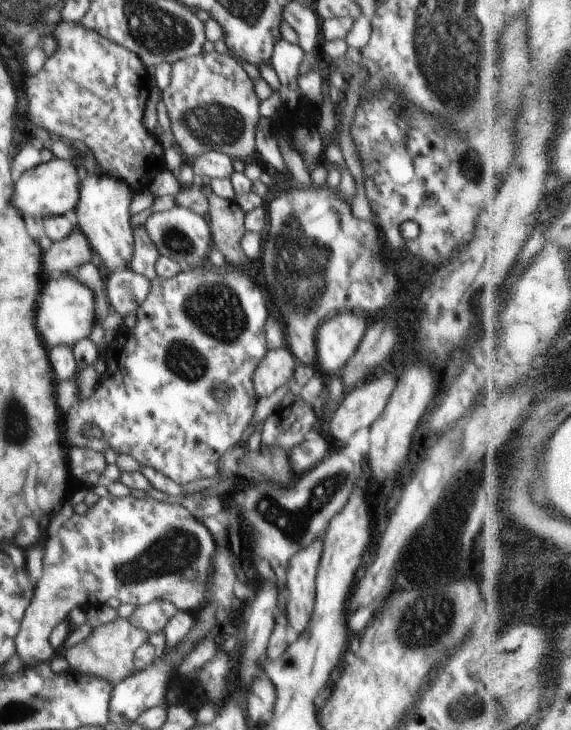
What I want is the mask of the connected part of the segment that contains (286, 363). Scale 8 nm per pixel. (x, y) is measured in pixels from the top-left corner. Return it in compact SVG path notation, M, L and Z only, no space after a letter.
M286 347L278 350L268 349L268 354L260 360L254 370L252 382L258 397L272 396L276 390L286 386L294 376L296 358Z

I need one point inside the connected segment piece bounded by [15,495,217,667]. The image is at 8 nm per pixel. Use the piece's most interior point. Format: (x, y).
(136, 550)

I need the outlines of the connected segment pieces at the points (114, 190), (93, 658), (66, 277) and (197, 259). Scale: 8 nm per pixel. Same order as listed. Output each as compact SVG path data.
M94 169L81 182L80 192L74 212L78 219L78 228L90 242L96 261L104 264L110 274L114 274L116 270L130 269L134 254L133 228L130 226L130 202L135 193L132 193L124 182L101 175Z
M117 618L108 623L97 626L89 636L66 650L65 656L71 670L76 670L84 676L98 676L110 684L118 684L124 678L134 673L133 658L136 650L144 643L148 643L149 634L142 628L136 628L130 619Z
M77 270L51 278L42 286L37 302L36 326L49 350L54 346L74 346L76 342L89 338L96 320L96 298L88 286L78 282Z
M175 205L170 210L152 213L143 226L148 230L148 236L150 236L152 244L156 246L156 250L162 256L179 262L182 265L182 270L187 271L207 264L206 258L208 258L210 250L213 249L212 230L210 230L209 222L196 212Z

